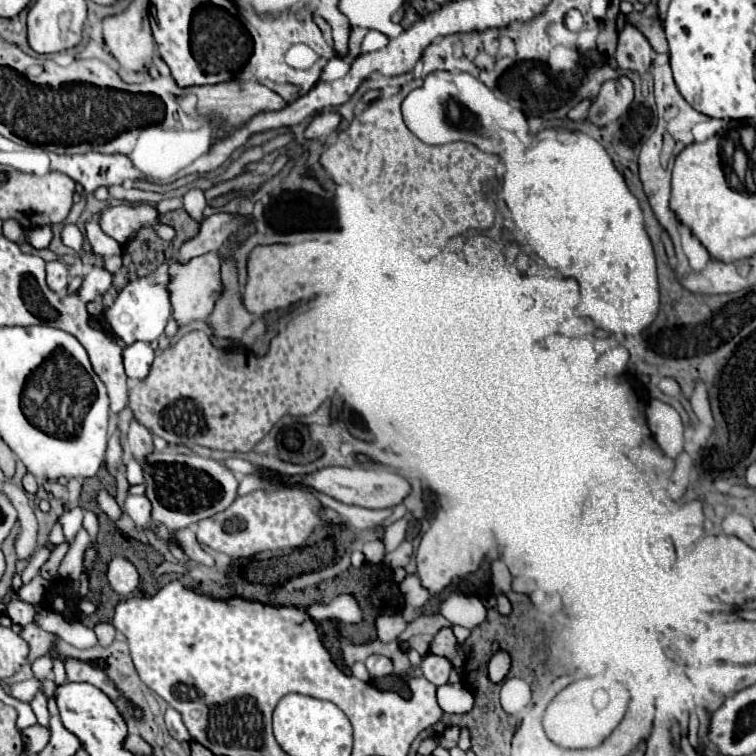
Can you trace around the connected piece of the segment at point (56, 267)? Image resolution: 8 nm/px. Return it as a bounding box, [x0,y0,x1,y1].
[46,260,68,292]

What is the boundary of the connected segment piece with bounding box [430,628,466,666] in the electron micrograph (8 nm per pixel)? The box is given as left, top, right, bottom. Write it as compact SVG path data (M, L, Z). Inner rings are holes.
M442 628L442 630L434 636L434 642L432 642L430 652L448 658L454 666L460 666L460 664L464 664L464 660L466 660L466 652L464 652L464 650L460 648L460 644L456 642L456 638L454 638L454 634L452 634L452 628Z

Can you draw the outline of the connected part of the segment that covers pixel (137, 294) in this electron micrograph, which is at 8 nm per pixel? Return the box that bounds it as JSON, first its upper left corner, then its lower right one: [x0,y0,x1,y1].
[106,268,172,344]

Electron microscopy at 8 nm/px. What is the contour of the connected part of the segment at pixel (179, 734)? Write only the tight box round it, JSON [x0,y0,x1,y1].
[166,708,190,742]

